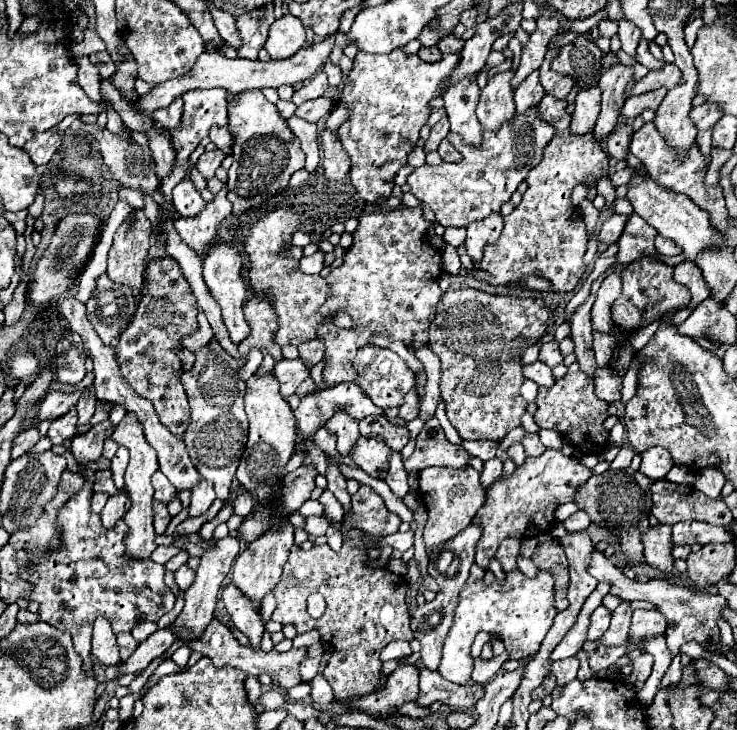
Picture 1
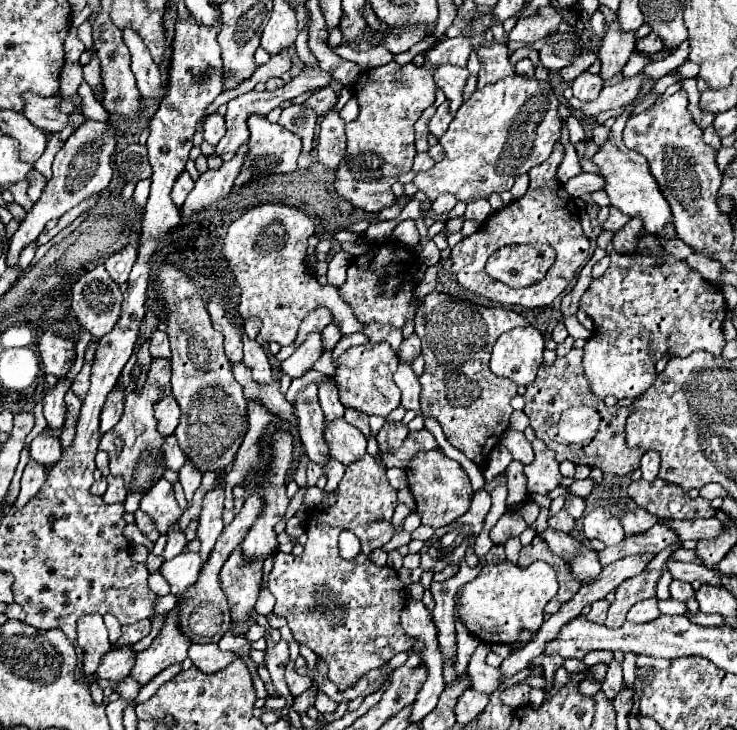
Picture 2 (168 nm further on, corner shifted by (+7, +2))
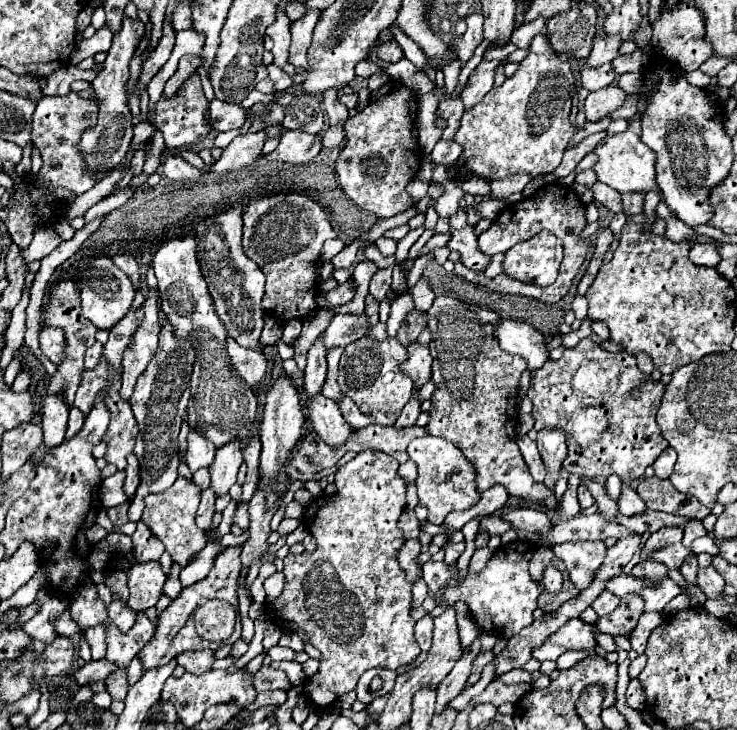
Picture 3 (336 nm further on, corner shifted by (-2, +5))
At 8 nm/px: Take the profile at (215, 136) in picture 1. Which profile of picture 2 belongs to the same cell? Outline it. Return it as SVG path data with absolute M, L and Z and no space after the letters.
M208 116L204 122L204 140L212 146L216 146L220 142L220 138L224 136L226 126L224 126L224 118L222 116Z

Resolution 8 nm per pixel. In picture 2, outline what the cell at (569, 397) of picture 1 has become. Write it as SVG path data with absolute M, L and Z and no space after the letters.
M572 348L566 356L556 358L552 366L542 366L536 382L526 386L524 414L530 418L530 426L550 450L556 452L556 460L570 460L574 464L600 466L602 472L630 474L640 466L644 450L630 450L624 438L624 424L630 414L628 408L608 408L602 398L596 398L588 390L588 380L582 370L582 350Z

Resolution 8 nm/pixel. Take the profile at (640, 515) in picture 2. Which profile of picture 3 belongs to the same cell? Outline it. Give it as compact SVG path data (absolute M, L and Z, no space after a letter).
M629 485L621 487L621 495L617 499L617 507L623 515L637 515L639 511L645 511L645 501L637 495L637 491Z

